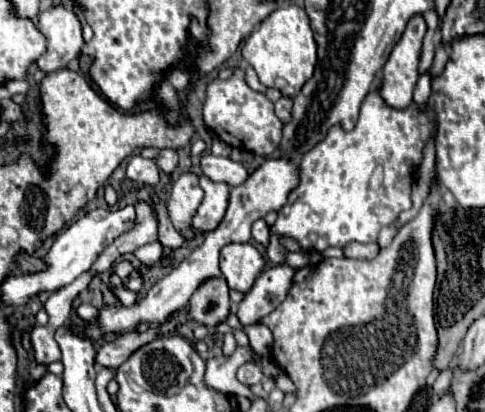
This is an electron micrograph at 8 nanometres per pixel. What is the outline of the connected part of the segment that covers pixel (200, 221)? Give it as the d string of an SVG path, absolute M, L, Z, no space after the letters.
M198 176L200 188L204 190L204 200L192 220L194 230L214 230L220 220L224 218L226 206L228 206L228 194L230 194L230 186L222 184L222 182L212 182L206 176Z

